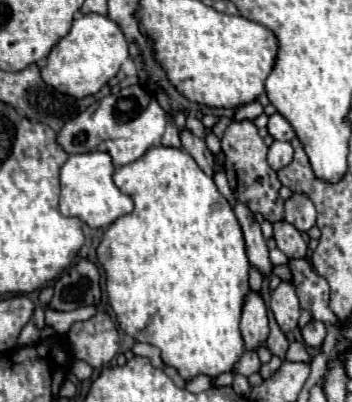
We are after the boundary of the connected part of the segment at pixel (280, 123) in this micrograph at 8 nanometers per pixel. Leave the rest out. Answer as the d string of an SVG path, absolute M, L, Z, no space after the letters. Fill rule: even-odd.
M274 113L270 117L270 121L268 121L268 133L276 141L292 141L294 139L294 129L290 127L290 123L280 113Z

